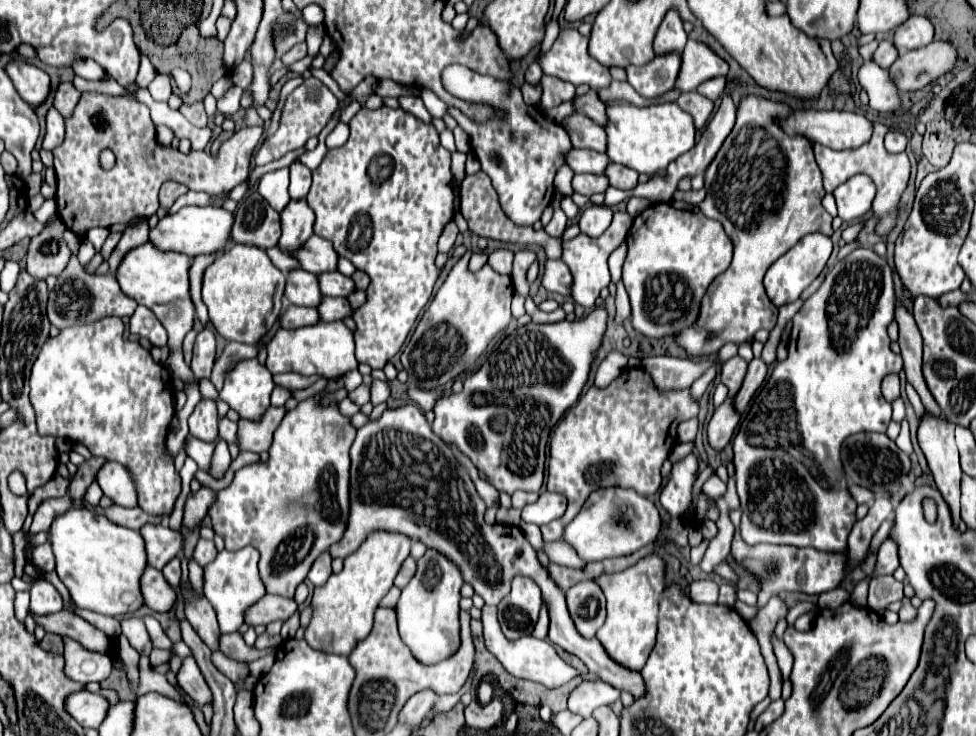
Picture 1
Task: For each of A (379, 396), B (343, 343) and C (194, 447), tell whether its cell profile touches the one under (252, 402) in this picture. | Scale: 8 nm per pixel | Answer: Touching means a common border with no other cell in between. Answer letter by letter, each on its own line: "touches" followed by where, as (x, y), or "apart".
A: apart
B: touches (268, 369)
C: apart

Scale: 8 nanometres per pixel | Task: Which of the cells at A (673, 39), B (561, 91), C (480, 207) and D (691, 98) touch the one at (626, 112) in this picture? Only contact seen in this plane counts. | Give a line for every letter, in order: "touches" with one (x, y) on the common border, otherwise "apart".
A: apart
B: apart
C: apart
D: touches (688, 113)

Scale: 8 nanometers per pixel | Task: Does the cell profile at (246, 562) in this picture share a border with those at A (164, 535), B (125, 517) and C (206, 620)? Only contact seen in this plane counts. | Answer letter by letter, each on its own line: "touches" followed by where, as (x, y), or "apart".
A: apart
B: apart
C: touches (214, 611)

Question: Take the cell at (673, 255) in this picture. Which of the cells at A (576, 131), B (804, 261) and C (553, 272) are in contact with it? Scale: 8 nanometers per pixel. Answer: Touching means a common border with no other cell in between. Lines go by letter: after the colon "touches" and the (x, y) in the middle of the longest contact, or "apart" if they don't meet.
A: apart
B: apart
C: apart

